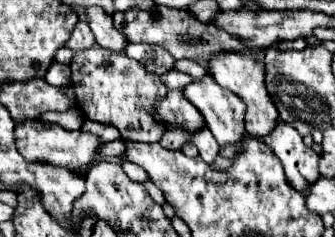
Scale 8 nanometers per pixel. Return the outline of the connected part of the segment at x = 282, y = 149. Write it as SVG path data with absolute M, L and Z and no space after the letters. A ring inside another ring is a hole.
M277 118L277 126L263 138L263 142L277 154L285 168L285 176L295 190L303 192L317 180L319 154L303 144L301 134L297 134L293 126L285 126L285 122Z

